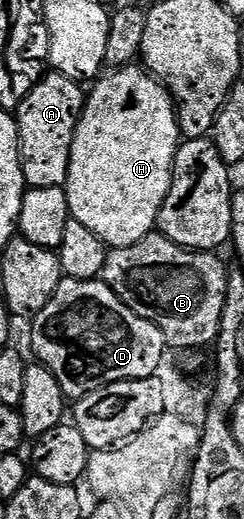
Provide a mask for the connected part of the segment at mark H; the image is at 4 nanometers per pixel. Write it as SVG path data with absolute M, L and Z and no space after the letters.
M115 68L93 86L94 90L89 90L82 118L76 127L68 179L64 186L71 218L84 223L92 235L100 235L110 249L140 243L140 239L155 232L160 207L172 183L174 156L180 144L174 98L145 68L134 68Z

